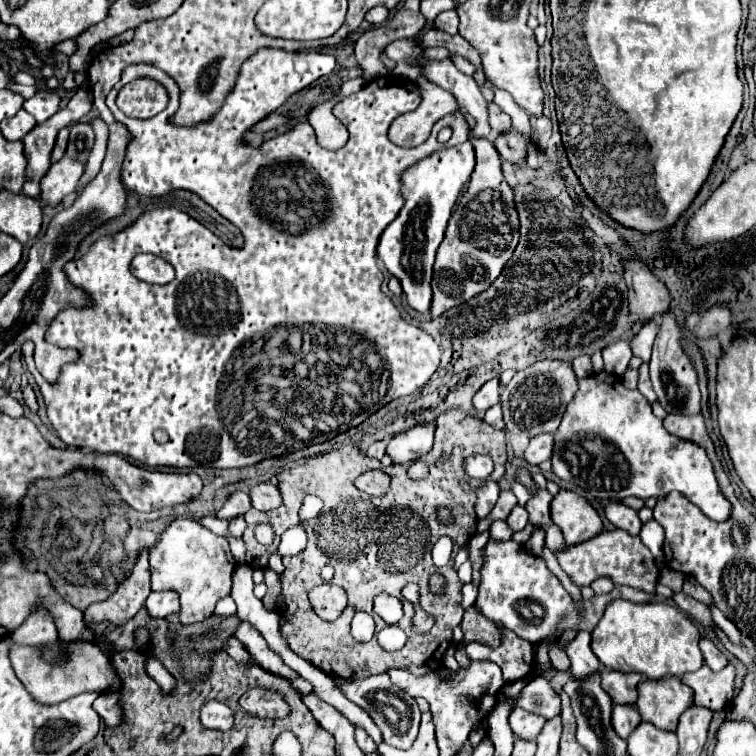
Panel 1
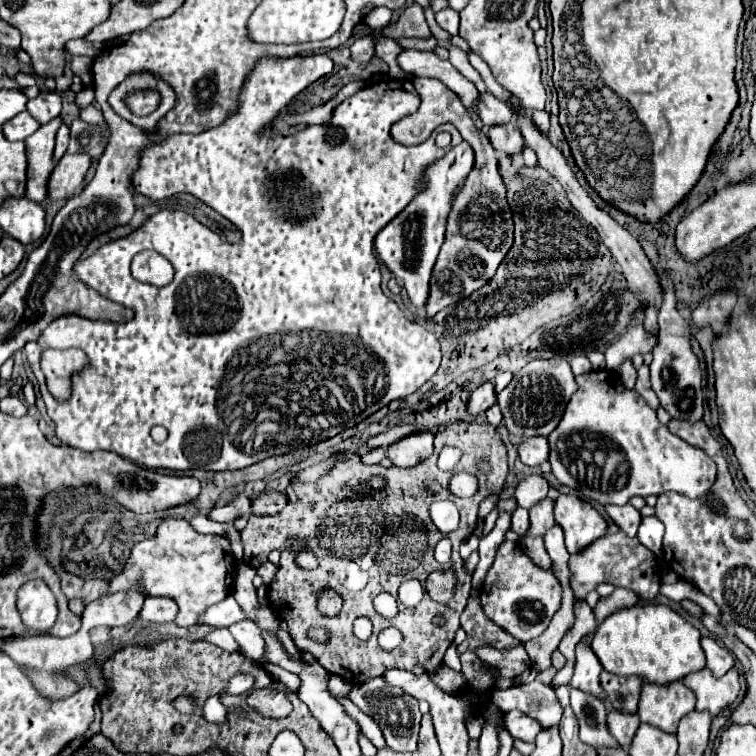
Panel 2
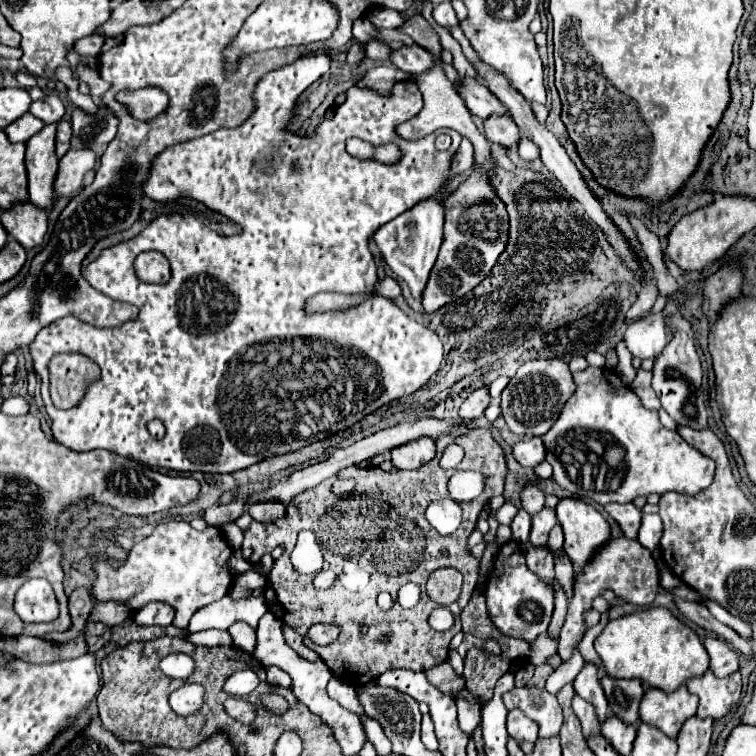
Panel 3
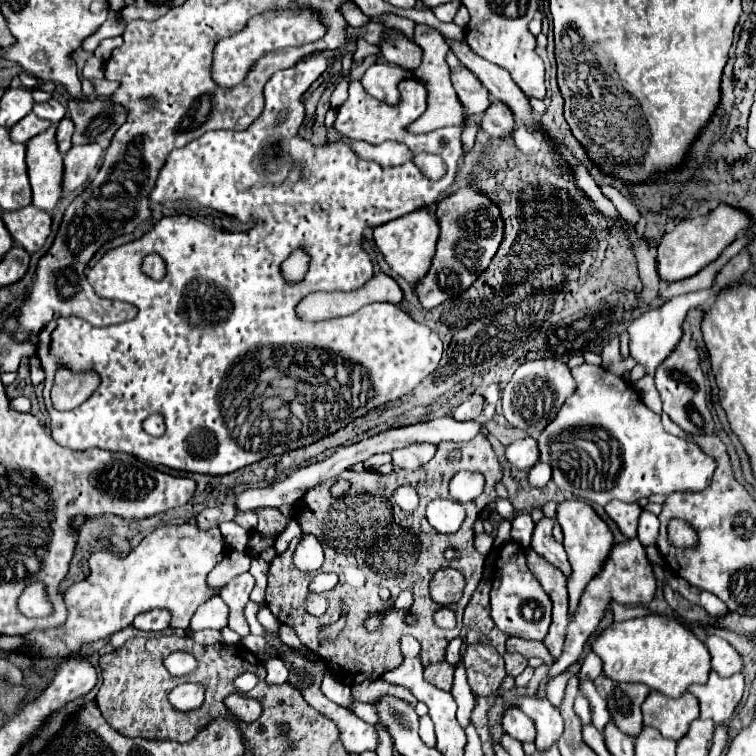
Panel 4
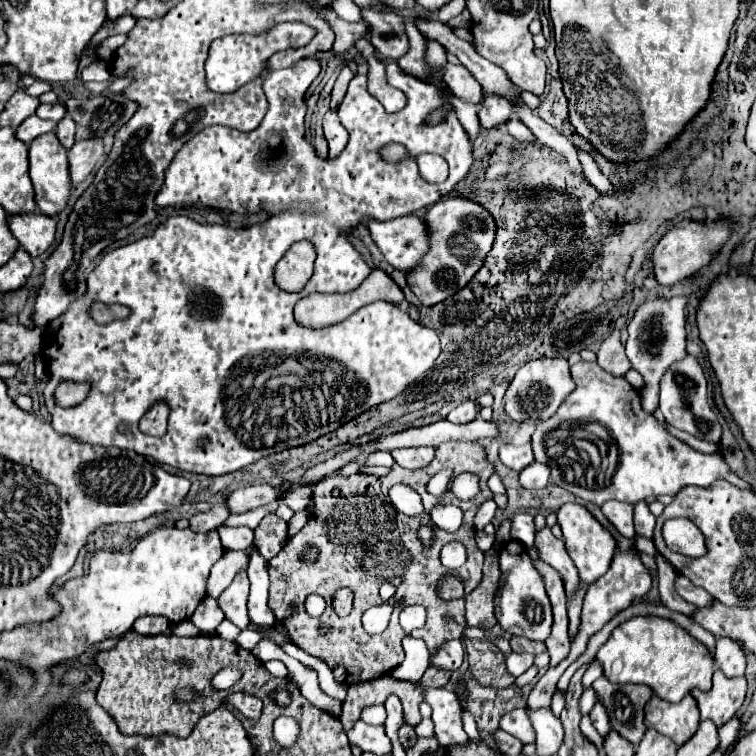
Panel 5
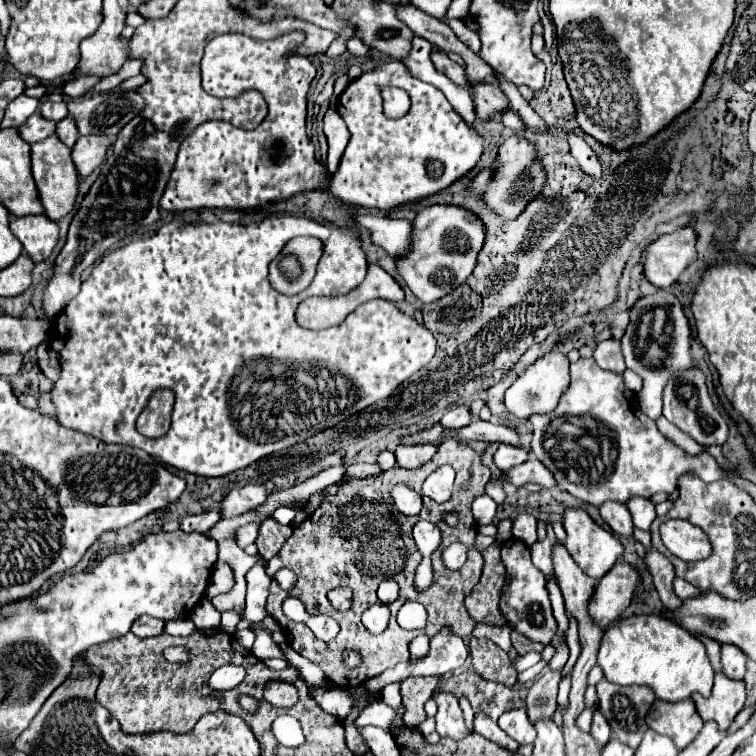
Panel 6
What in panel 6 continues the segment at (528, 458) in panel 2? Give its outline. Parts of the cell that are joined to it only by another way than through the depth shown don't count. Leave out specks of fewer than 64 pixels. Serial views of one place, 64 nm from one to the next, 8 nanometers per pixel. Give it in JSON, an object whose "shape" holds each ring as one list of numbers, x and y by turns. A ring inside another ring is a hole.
{"shape":[[500,444,500,448,494,454,494,464,500,470,508,470,512,466,522,464,526,458,528,458,528,452,524,452,524,448,512,448,508,444,506,446]]}

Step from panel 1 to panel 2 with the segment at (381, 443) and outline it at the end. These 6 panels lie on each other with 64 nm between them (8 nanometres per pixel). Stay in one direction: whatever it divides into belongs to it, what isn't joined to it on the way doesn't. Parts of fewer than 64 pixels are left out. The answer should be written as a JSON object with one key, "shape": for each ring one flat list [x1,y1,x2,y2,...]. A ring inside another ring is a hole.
{"shape":[[377,448,376,450,364,450,362,452,361,460,364,464,379,464,385,457,385,451,383,448]]}

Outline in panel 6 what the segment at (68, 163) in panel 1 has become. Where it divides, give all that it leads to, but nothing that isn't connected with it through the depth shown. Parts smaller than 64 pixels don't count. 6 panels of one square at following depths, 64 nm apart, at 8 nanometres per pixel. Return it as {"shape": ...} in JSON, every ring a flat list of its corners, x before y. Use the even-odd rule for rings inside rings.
{"shape":[[90,134,90,136,78,138,76,146,72,148,72,160,74,160,82,178,86,178,96,166,102,164,108,146,110,146,108,136]]}

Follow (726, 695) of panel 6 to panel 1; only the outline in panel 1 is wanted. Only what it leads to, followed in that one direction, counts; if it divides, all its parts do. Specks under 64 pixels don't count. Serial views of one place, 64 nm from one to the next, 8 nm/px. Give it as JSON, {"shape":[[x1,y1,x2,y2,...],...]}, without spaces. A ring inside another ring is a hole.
{"shape":[[728,664,720,674,702,666,696,672,684,674,682,682,694,690,694,704,712,712,722,710,734,698,734,666]]}

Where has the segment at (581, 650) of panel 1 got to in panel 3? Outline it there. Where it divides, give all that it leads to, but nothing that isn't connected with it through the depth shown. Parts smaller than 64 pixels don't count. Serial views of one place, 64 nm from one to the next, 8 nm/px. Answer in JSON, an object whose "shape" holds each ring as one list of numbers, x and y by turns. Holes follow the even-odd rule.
{"shape":[[586,664,582,668,582,672,574,680,574,688,576,688,578,696,588,700,596,708,598,720,604,722,608,718,608,702,606,702,606,696,598,684,598,668,594,664]]}

